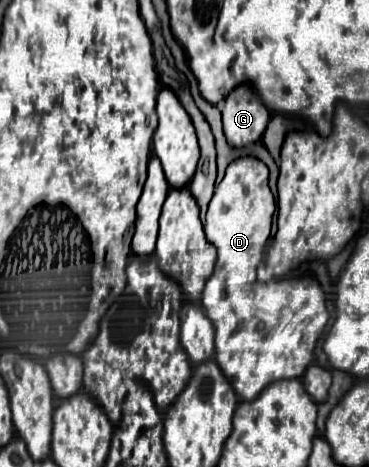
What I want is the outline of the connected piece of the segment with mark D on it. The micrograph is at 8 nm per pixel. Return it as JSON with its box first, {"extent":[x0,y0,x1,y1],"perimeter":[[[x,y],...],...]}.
{"extent":[201,157,329,401],"perimeter":[[[255,157],[235,159],[227,167],[223,181],[215,187],[205,217],[205,235],[207,241],[217,249],[217,261],[211,277],[203,287],[201,305],[207,317],[215,325],[215,361],[219,363],[225,377],[231,381],[235,393],[243,401],[255,399],[273,381],[301,377],[305,369],[311,365],[315,343],[329,321],[325,293],[315,277],[307,277],[307,275],[289,277],[289,279],[277,279],[269,283],[257,281],[257,265],[263,259],[265,245],[271,235],[271,219],[275,213],[275,199],[269,191],[267,181],[269,181],[269,171],[263,161]]]}

